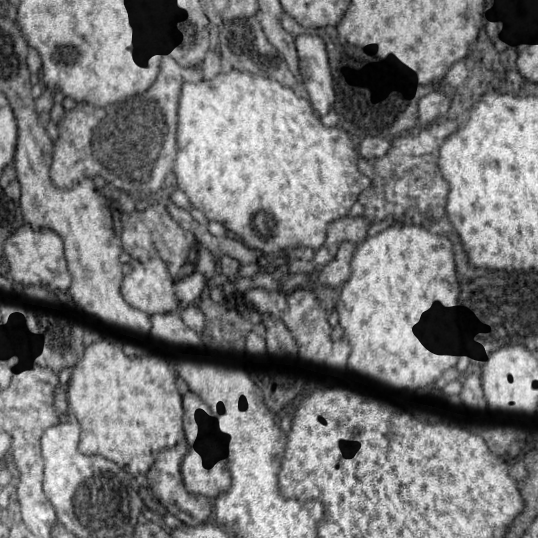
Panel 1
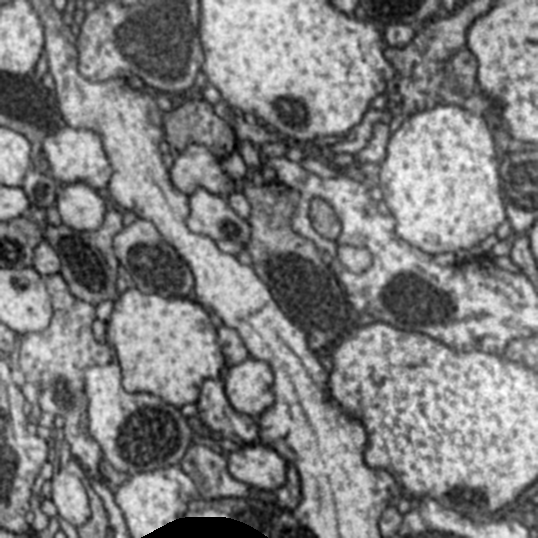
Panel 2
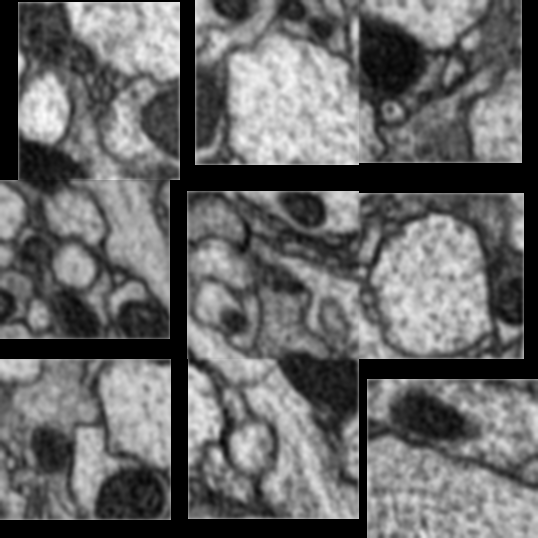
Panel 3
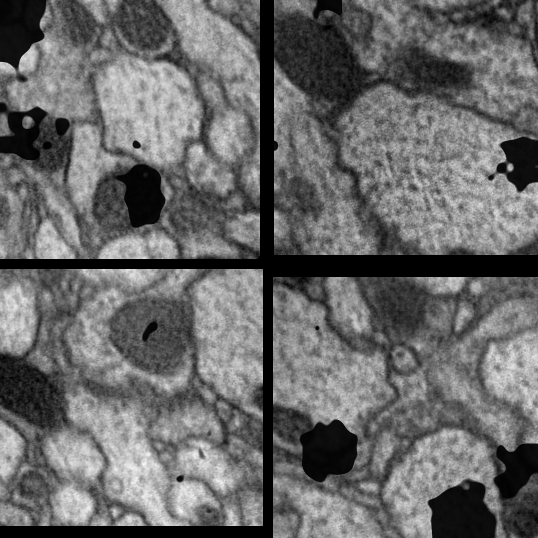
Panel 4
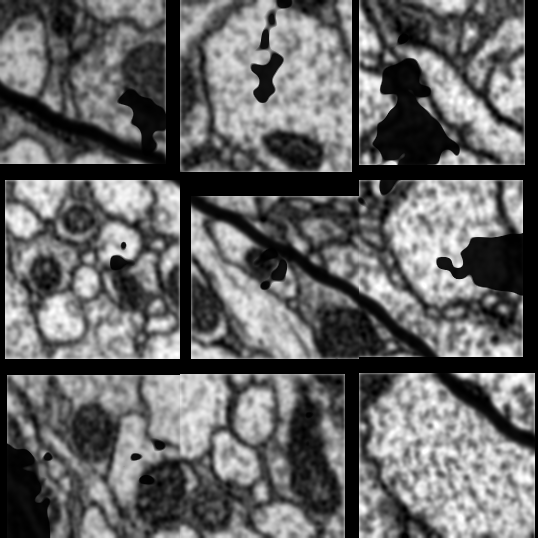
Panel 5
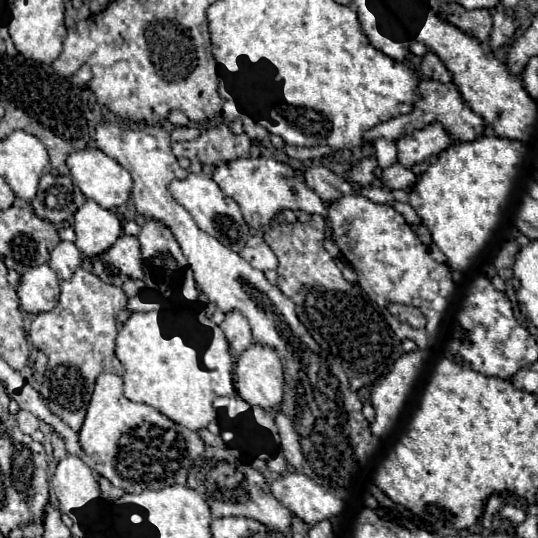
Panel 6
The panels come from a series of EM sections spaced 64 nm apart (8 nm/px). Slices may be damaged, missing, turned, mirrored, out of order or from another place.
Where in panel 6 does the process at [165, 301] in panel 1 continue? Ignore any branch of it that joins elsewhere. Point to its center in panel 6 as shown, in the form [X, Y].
[261, 186]

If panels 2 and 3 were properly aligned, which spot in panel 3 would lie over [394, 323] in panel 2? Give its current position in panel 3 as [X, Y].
[399, 434]

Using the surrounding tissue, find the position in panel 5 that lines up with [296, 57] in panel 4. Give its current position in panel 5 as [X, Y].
[337, 347]

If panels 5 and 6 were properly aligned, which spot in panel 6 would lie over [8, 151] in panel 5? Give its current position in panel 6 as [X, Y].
[4, 141]

